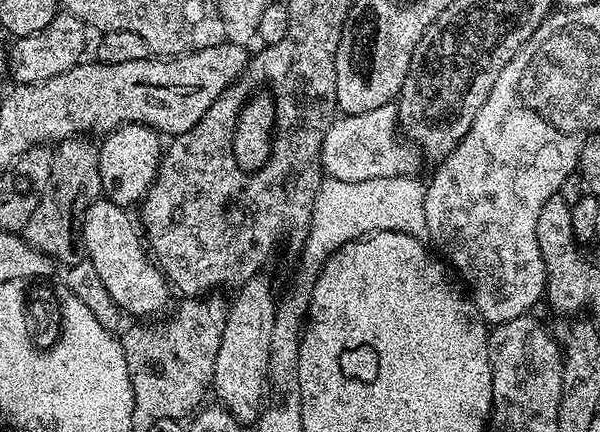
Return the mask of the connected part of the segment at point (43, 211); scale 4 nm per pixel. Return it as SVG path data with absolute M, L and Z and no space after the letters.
M66 138L54 147L45 196L41 196L41 204L37 204L33 216L29 216L29 224L22 230L21 236L37 248L37 252L49 256L52 263L63 262L64 267L69 267L75 262L84 261L83 223L77 220L81 214L81 203L84 199L94 200L102 193L98 145L91 140Z

